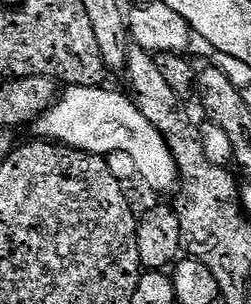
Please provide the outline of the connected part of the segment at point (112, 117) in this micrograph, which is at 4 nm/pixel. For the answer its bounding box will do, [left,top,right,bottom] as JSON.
[32,86,179,192]

